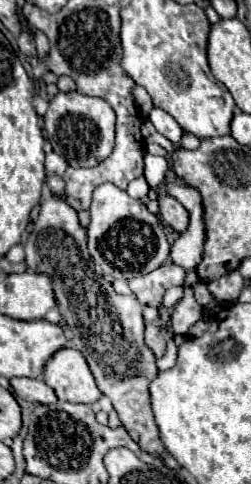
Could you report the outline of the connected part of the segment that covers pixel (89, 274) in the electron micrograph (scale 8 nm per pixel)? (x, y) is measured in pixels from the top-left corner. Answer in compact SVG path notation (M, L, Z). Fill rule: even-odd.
M53 195L41 203L39 219L25 243L25 263L37 273L51 275L71 345L87 359L101 393L111 399L127 433L147 453L163 459L165 447L159 439L159 429L149 405L147 385L157 377L157 365L153 351L143 341L143 307L135 295L117 295L111 283L95 271L85 239L85 229L79 223L77 211L73 211L63 197Z

